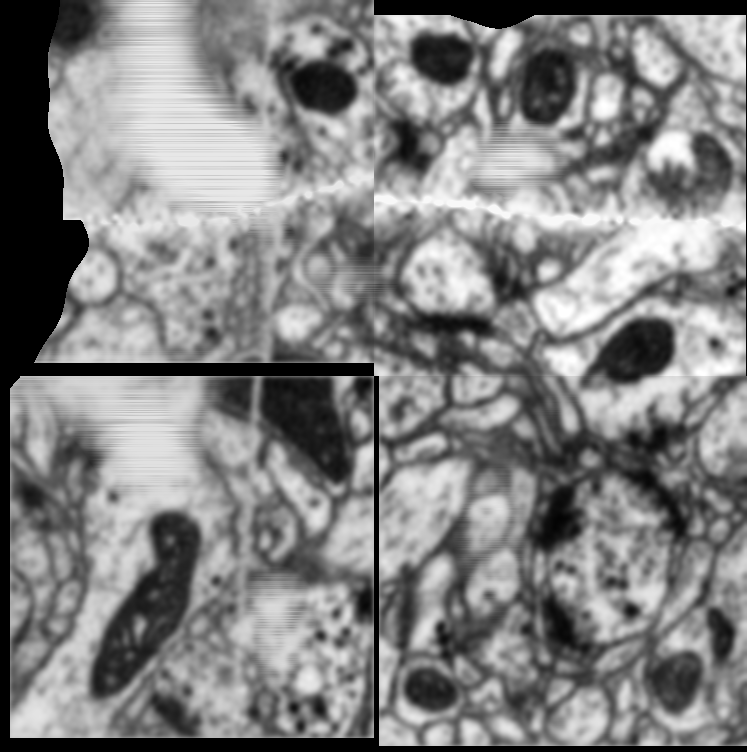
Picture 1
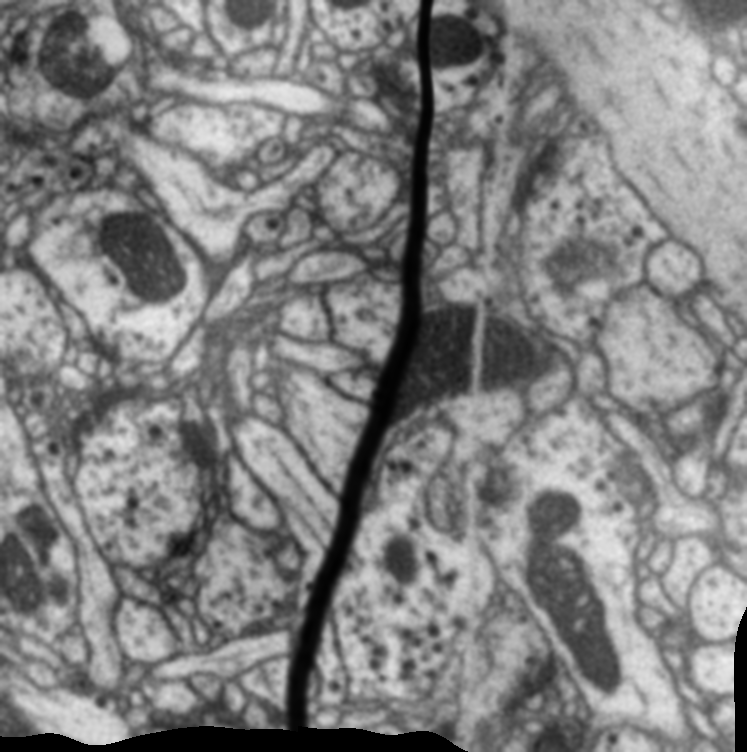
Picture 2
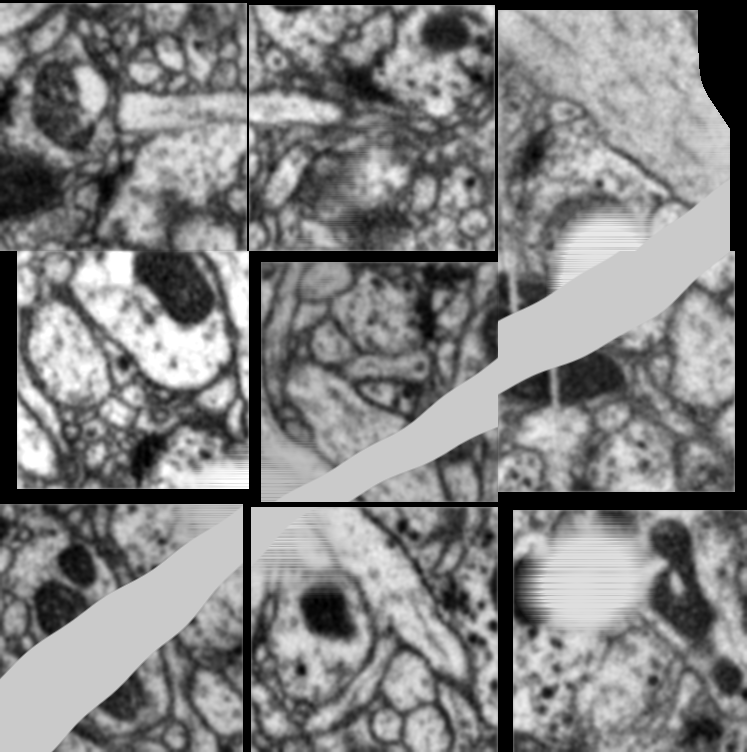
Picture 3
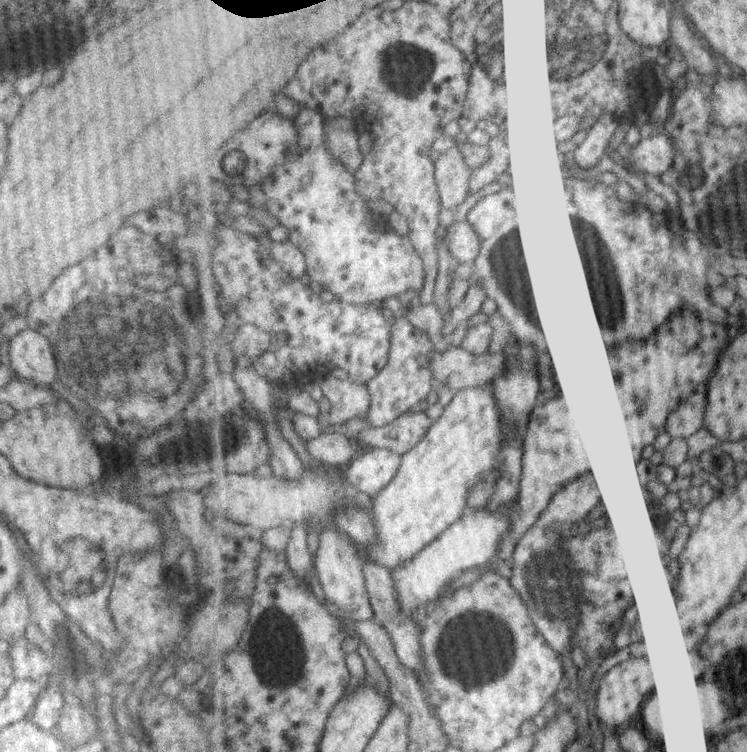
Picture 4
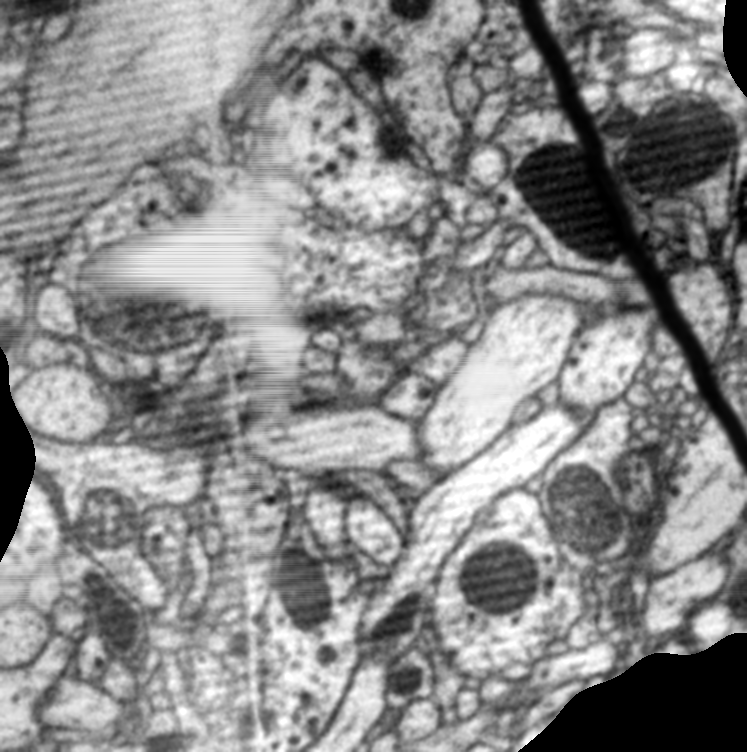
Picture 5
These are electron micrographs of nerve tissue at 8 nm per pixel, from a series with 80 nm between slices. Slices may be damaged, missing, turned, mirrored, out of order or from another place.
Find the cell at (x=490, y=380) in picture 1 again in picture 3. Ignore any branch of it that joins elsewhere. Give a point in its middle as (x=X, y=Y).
(x=327, y=345)

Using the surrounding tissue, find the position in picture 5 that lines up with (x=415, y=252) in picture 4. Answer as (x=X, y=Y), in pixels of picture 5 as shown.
(x=438, y=178)

